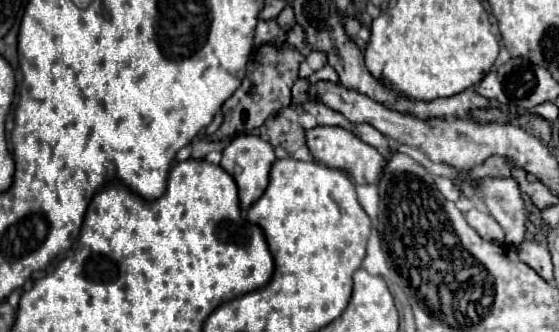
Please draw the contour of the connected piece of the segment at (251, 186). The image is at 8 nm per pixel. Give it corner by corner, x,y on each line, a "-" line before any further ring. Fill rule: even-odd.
241,133
236,135
232,139
232,143
222,151
222,169
226,173
230,173
238,185
238,195
240,195
240,207
242,209
248,209
254,201
258,201
268,185
268,173
270,173
270,167
272,163
276,161
276,155
274,155
274,147
258,137
258,135

